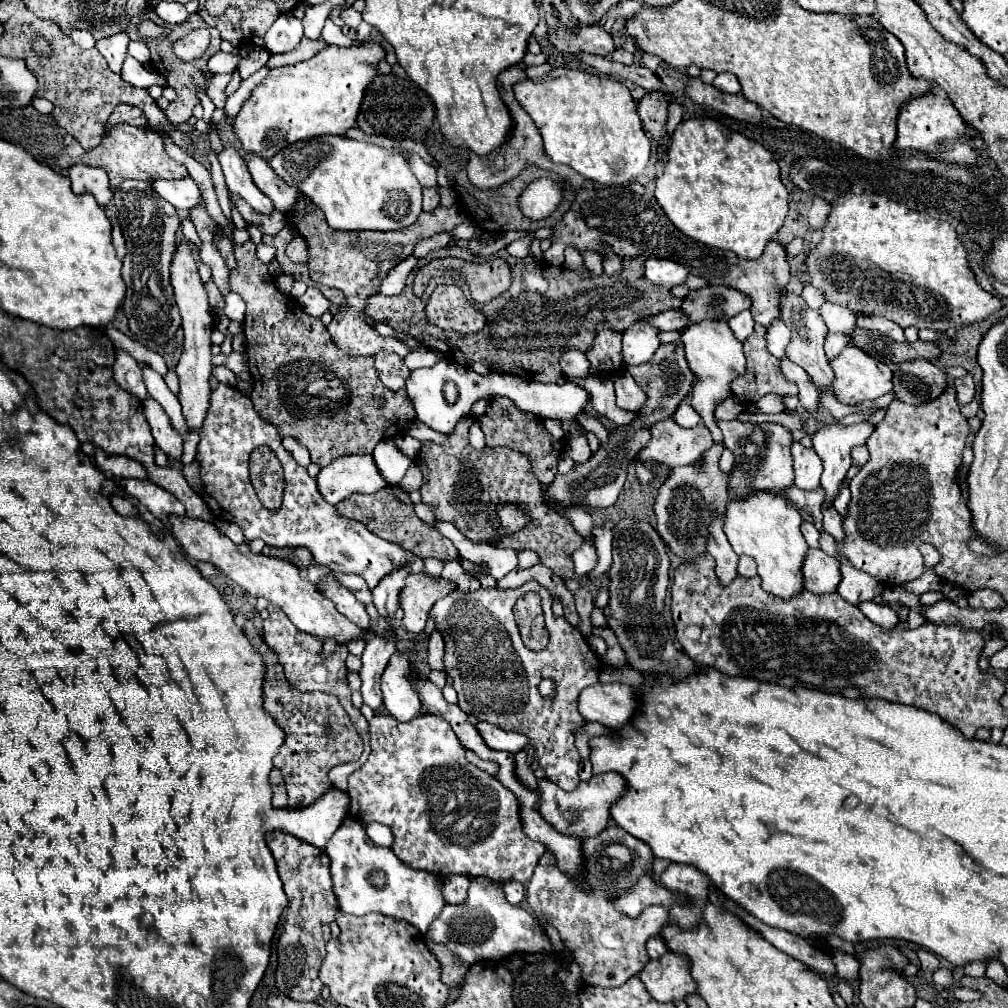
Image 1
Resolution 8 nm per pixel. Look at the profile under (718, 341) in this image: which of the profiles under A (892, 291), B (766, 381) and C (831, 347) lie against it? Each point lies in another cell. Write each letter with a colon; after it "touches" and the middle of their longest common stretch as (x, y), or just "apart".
A: apart
B: touches (743, 371)
C: apart

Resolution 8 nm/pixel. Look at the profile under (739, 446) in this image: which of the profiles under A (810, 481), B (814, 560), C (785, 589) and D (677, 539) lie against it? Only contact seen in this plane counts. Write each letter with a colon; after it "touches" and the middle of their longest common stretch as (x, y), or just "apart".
A: touches (792, 463)
B: apart
C: touches (755, 493)
D: touches (727, 487)

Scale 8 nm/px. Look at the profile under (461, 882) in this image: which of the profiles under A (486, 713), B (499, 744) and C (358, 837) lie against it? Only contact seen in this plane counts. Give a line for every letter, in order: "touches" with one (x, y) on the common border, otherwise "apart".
A: apart
B: apart
C: touches (443, 893)

